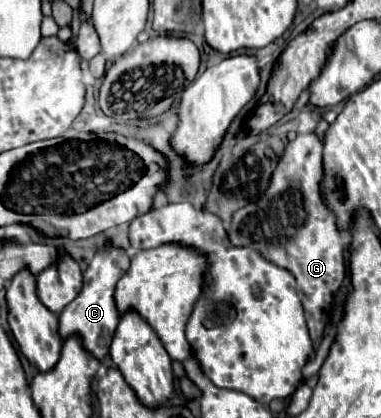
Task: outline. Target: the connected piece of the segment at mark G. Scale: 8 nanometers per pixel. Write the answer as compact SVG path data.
M297 135L293 141L287 143L283 155L279 157L279 163L271 175L271 183L257 203L247 203L247 207L241 207L233 213L231 229L227 231L229 243L235 247L255 247L263 259L275 263L277 267L283 267L291 271L297 279L297 291L303 297L303 309L305 319L309 325L309 333L313 341L321 341L325 325L329 321L329 307L333 295L339 291L343 279L345 279L345 239L343 233L337 229L335 215L323 207L323 197L319 195L319 183L323 181L323 143L313 135Z

